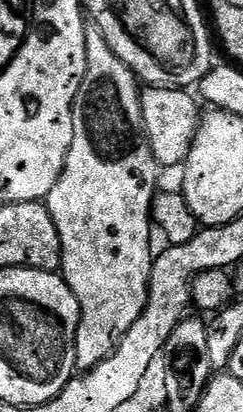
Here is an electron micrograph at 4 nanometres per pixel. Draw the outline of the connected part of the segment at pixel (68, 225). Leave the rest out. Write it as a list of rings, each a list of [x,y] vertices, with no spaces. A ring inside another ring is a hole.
[[[93,22],[87,23],[86,73],[80,82],[80,90],[74,99],[74,109],[72,110],[72,146],[68,150],[66,165],[56,182],[56,186],[52,186],[52,190],[44,201],[47,210],[52,214],[52,222],[56,222],[56,230],[60,234],[60,246],[62,247],[60,275],[72,290],[72,294],[80,306],[80,322],[76,330],[76,358],[78,359],[77,367],[82,370],[94,368],[100,361],[107,360],[112,355],[116,350],[116,346],[120,346],[124,334],[128,334],[128,330],[132,330],[133,324],[136,323],[136,318],[140,318],[140,314],[144,310],[146,299],[148,298],[150,271],[154,265],[155,258],[155,253],[153,251],[150,252],[150,228],[152,232],[150,206],[154,202],[154,193],[159,191],[160,188],[160,184],[158,184],[160,165],[156,162],[154,151],[150,149],[150,142],[146,139],[145,135],[146,131],[142,125],[142,88],[140,87],[138,77],[134,75],[133,70],[127,64],[120,62],[120,58],[116,58],[116,54],[108,46],[108,42],[103,38],[99,28]]]

